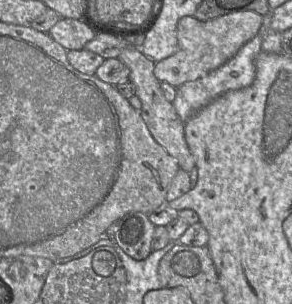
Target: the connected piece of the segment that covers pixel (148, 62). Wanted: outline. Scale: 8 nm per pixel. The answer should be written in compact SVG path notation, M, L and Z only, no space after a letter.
M127 45L118 58L130 70L129 80L134 84L135 95L142 103L141 116L154 140L177 160L180 169L189 173L195 167L195 160L185 140L185 123L180 119L173 104L165 98L161 90L161 82L153 72L155 62L133 45Z

